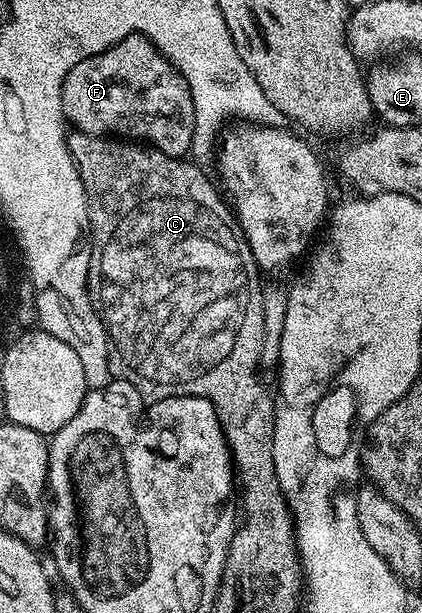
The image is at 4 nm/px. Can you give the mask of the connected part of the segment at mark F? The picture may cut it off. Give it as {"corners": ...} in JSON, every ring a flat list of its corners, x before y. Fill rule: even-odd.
{"corners":[[144,35,125,37,117,45,81,61,81,65,73,65,61,89,61,105,64,120,81,133,138,141,174,159,186,156,191,151,195,132,195,106,189,85,179,70]]}

